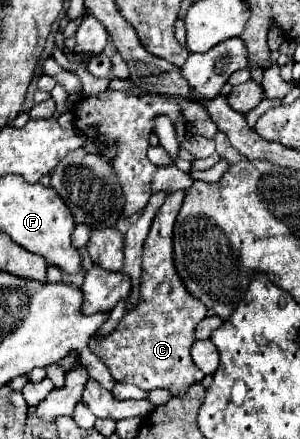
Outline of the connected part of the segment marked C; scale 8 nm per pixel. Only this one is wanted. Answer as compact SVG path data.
M175 191L169 193L163 207L159 209L159 213L155 215L149 235L145 239L143 245L143 273L141 273L141 297L139 297L139 305L135 311L129 311L123 315L119 327L107 335L105 339L91 339L91 349L95 355L101 357L101 361L105 361L105 365L109 367L111 375L115 381L119 383L133 383L145 391L151 389L167 389L173 397L181 397L185 395L185 391L189 389L189 385L201 383L203 381L203 373L201 369L197 369L191 361L191 345L195 341L193 331L197 327L197 323L201 319L205 319L207 309L205 305L201 305L201 301L195 301L195 297L189 297L183 281L177 277L177 271L173 269L173 223L175 217L181 209L185 191Z

